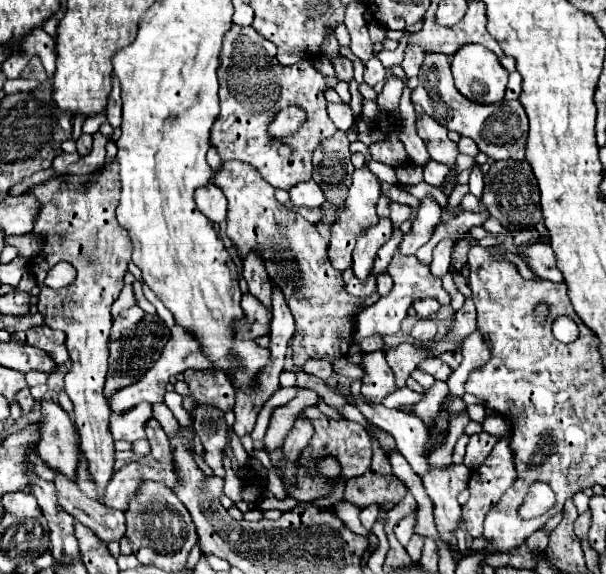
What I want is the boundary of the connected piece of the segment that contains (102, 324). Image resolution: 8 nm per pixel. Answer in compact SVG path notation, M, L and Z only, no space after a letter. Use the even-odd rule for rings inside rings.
M114 162L108 168L102 168L90 176L70 176L62 174L58 178L52 178L40 186L30 188L30 194L34 194L42 202L42 210L38 214L34 234L40 234L46 238L46 244L42 252L32 258L32 274L40 286L40 302L38 302L38 312L44 316L44 324L50 328L58 328L66 332L66 346L70 352L72 360L72 370L66 374L66 394L74 404L74 422L80 434L80 448L86 458L88 470L90 470L90 480L98 486L98 502L102 504L102 490L106 490L106 482L110 482L110 474L114 468L114 438L110 434L110 406L108 400L104 398L104 380L106 380L106 370L108 370L108 336L110 336L110 326L112 326L112 316L110 316L110 306L114 300L120 296L120 290L124 286L124 274L126 266L130 260L130 250L132 242L130 236L126 234L126 228L118 224L116 220L116 206L120 198L120 186L118 186L118 162ZM58 262L70 262L78 276L76 280L60 290L44 288L44 278L46 272L58 264Z

